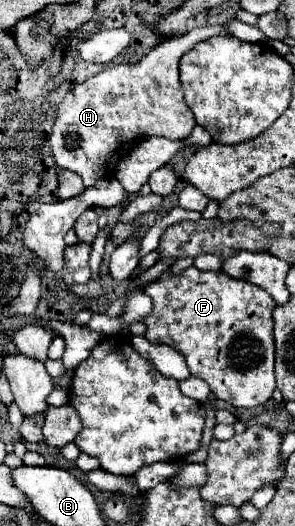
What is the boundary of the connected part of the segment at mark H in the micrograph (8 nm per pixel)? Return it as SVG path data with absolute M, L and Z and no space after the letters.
M224 25L192 27L190 33L164 39L148 55L136 63L112 65L84 83L72 87L58 105L50 145L58 167L78 173L84 185L94 185L106 171L114 171L116 163L128 149L148 137L168 137L172 141L186 139L196 121L192 109L184 101L178 79L178 61L198 41L228 33Z

